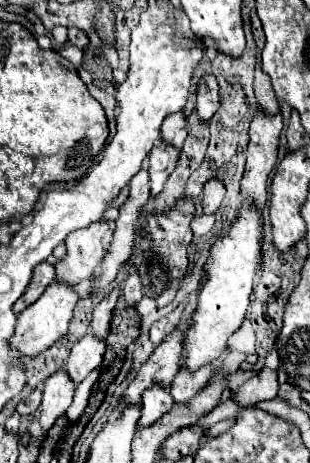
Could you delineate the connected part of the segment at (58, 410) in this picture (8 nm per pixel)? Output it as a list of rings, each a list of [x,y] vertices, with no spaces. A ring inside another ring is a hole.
[[[59,370],[51,378],[45,380],[45,390],[43,390],[43,402],[41,402],[41,418],[39,424],[43,432],[47,434],[55,420],[67,412],[73,400],[73,390],[75,386],[71,380],[67,380],[67,372]]]

